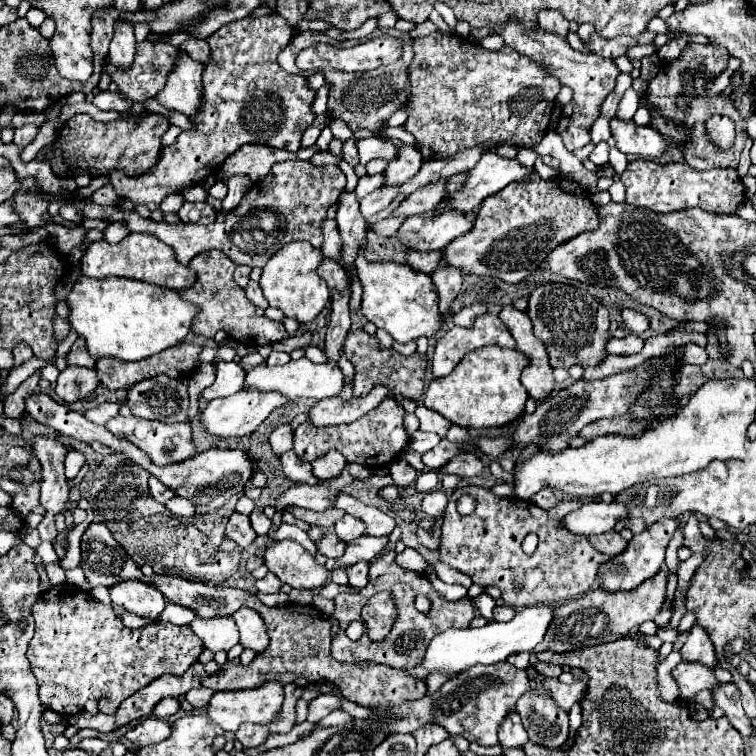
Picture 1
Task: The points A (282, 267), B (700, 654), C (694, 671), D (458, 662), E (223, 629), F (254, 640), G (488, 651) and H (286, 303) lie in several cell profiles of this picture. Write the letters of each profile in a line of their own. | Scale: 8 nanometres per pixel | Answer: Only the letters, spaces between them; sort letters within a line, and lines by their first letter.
A H
B
C
D G
E
F

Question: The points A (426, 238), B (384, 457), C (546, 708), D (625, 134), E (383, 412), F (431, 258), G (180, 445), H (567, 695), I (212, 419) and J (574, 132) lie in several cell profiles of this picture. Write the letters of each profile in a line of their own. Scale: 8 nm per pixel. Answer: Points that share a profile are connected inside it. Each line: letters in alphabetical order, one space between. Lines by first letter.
A
B E
C
D
F
G
H
I
J

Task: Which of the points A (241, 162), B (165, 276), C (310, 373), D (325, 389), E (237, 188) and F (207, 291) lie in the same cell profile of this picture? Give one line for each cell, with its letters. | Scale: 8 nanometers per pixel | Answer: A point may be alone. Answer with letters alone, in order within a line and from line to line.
A
B
C D
E
F

